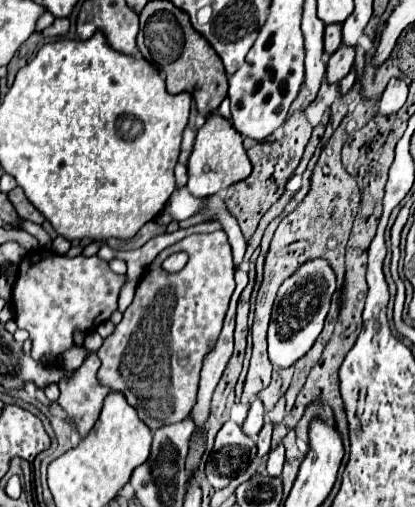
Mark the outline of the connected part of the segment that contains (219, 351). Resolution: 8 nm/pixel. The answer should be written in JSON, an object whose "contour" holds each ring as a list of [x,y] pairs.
{"contour":[[[241,268],[235,270],[235,292],[231,296],[229,302],[229,310],[223,322],[223,328],[213,344],[213,348],[209,350],[209,356],[205,356],[205,364],[201,370],[201,384],[199,384],[199,394],[197,394],[197,404],[193,406],[191,414],[195,420],[195,426],[201,428],[207,422],[209,416],[209,402],[211,402],[211,394],[227,366],[227,360],[231,358],[233,352],[233,330],[235,330],[235,310],[237,310],[237,300],[243,292],[243,288],[247,286],[247,272],[243,272]]]}

